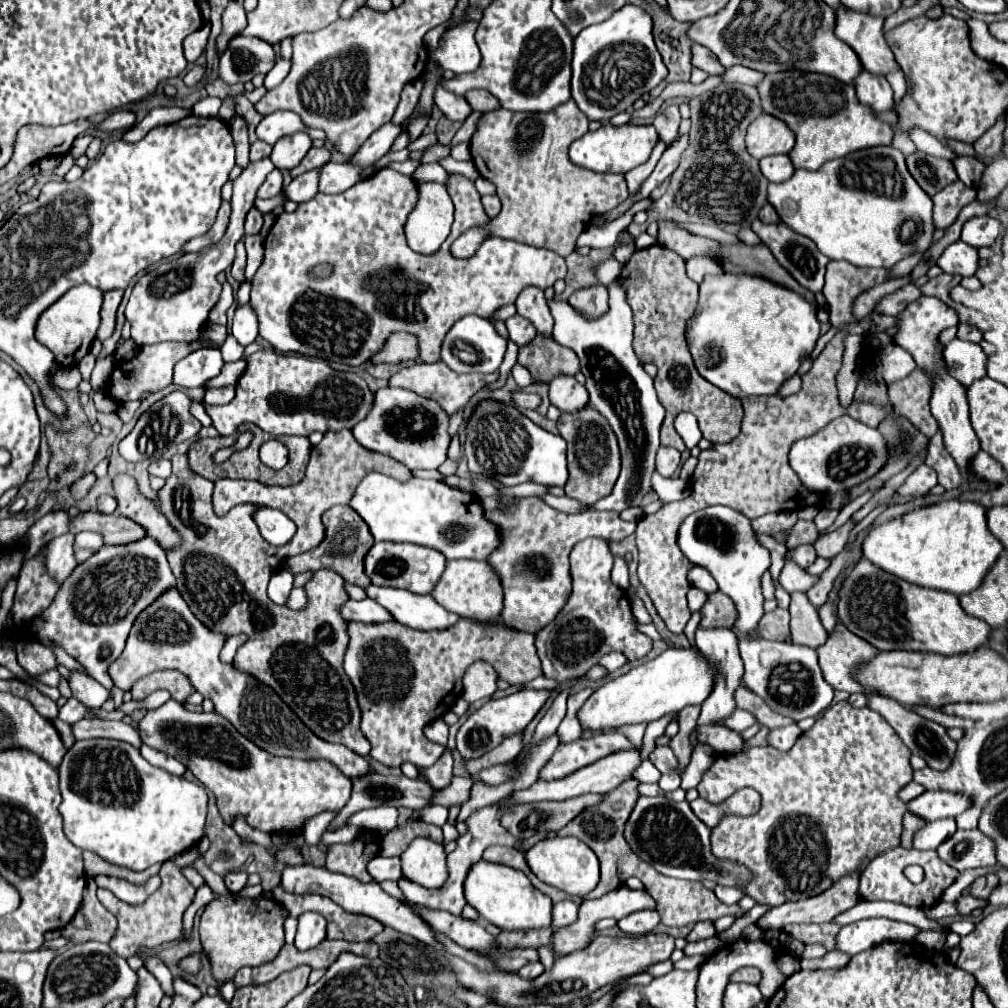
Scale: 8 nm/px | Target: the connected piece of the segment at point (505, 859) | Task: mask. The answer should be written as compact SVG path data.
M489 847L485 853L483 853L483 859L485 861L491 861L491 863L503 863L507 867L513 867L513 869L519 869L523 871L525 875L531 873L531 869L527 867L525 863L525 857L515 851L515 849L509 849L509 847Z

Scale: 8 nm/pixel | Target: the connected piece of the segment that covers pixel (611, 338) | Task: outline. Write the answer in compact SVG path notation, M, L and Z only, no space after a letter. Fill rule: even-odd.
M615 280L607 287L609 313L605 317L587 321L563 301L549 301L551 315L555 319L553 339L575 351L585 375L585 389L589 391L589 403L607 419L615 431L621 449L621 475L613 487L613 493L599 499L581 511L617 511L627 507L641 507L647 495L653 495L651 475L655 471L655 453L659 449L659 427L665 417L665 409L653 389L653 379L645 373L643 363L633 353L633 313L627 303L625 289Z

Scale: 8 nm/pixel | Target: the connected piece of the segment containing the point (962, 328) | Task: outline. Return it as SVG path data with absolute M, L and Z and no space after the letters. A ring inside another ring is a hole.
M959 323L959 331L957 331L957 337L963 339L963 341L975 341L979 343L983 339L983 333L979 329L975 329L973 325L965 325L965 323Z

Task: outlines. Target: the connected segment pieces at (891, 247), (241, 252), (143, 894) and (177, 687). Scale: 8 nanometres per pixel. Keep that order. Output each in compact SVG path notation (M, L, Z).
M895 147L861 149L849 153L847 157L831 159L817 171L797 169L791 179L783 183L769 183L769 203L777 209L783 223L813 239L819 251L823 251L829 259L845 259L857 267L893 267L903 257L927 249L935 231L931 225L931 199L923 195L923 189L909 175L905 157Z
M239 241L237 243L237 255L235 255L235 261L231 267L231 275L237 281L245 281L243 273L245 273L245 245L243 245L243 241Z
M99 875L95 877L95 883L97 885L103 885L105 889L109 889L117 899L129 903L129 905L139 905L143 903L149 895L157 891L157 887L161 885L161 879L159 875L151 877L143 887L133 887L131 883L123 881L123 879L117 879L117 877L107 877L107 875Z
M157 671L139 679L131 687L131 695L133 699L145 699L149 693L157 689L167 689L171 697L179 703L183 703L191 693L195 693L191 683L187 683L187 677L179 675L179 671Z

